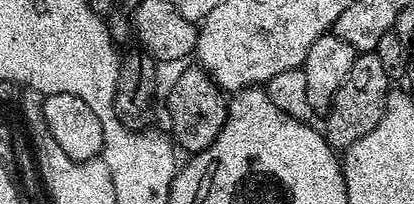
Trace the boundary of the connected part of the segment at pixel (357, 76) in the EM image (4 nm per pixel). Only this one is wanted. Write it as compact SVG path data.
M358 54L357 60L351 65L351 73L347 73L343 85L339 85L333 103L324 116L323 131L331 146L334 149L348 149L355 145L355 141L359 141L359 137L367 137L367 133L371 133L371 129L375 129L383 117L390 90L391 81L377 54Z

